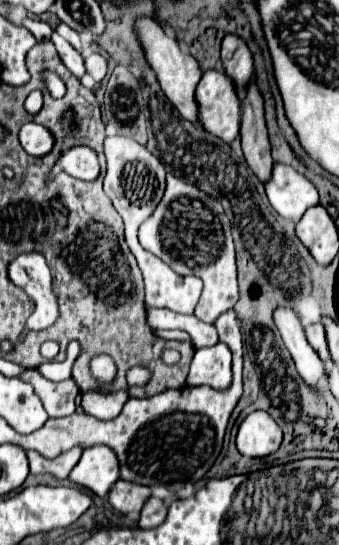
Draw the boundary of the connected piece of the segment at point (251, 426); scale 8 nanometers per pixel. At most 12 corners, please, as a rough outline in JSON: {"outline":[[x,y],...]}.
{"outline":[[263,410],[243,418],[237,450],[247,458],[273,454],[281,428]]}

